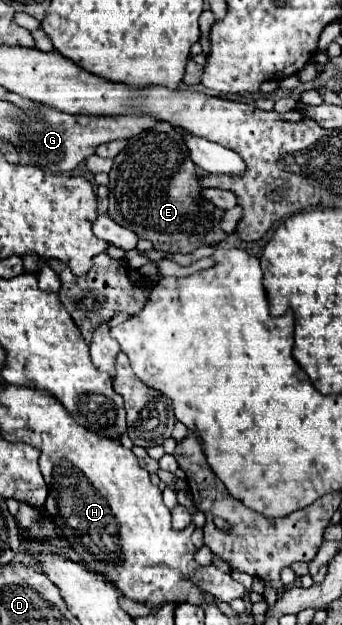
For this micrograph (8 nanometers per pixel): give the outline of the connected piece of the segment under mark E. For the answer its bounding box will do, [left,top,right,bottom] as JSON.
[109,122,227,254]

